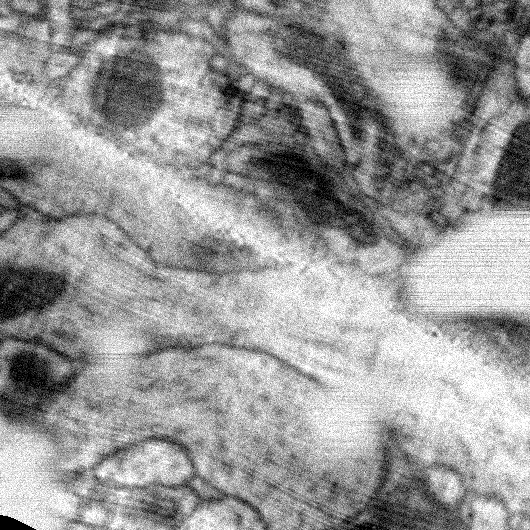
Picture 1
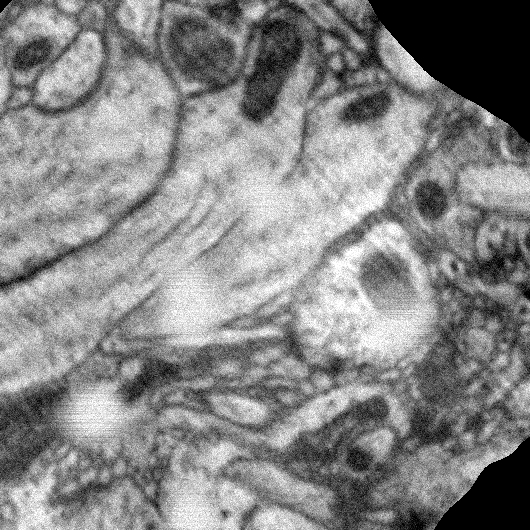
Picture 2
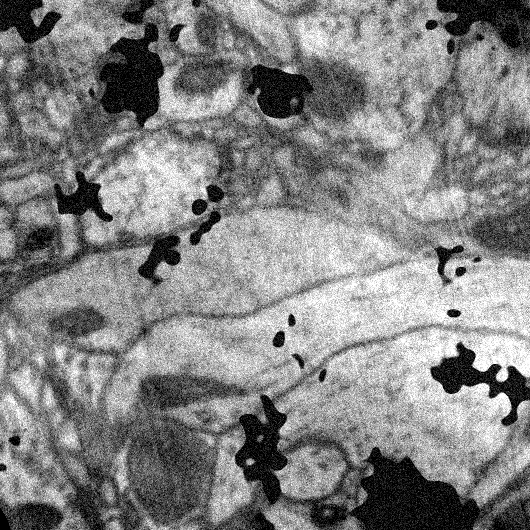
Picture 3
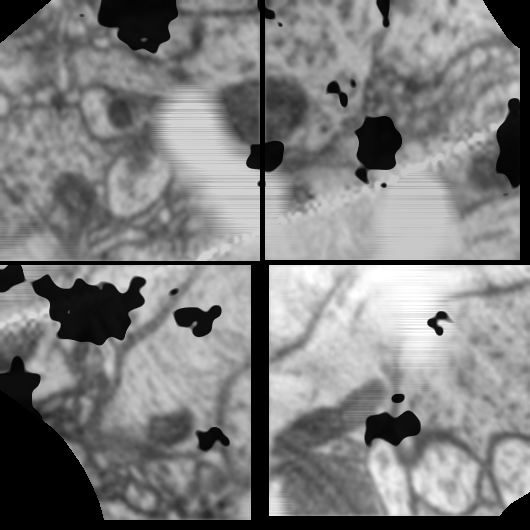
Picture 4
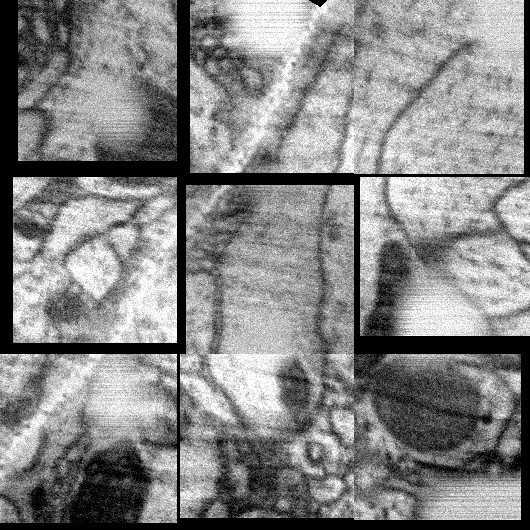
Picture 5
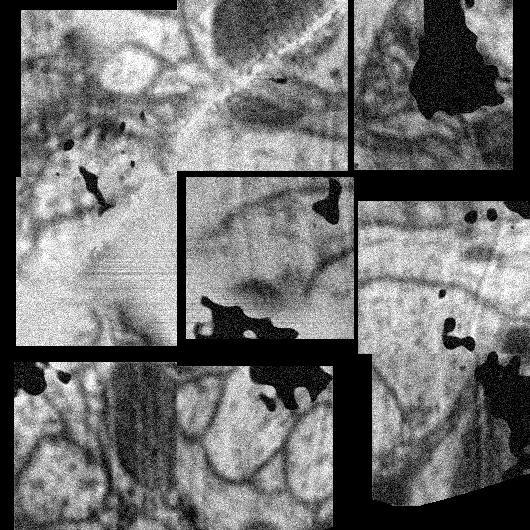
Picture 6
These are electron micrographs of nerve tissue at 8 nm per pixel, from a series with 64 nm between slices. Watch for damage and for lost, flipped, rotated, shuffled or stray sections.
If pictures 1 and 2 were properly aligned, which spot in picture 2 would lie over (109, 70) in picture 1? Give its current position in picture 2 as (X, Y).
(413, 286)

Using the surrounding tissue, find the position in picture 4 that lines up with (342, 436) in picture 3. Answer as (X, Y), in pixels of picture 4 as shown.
(456, 435)

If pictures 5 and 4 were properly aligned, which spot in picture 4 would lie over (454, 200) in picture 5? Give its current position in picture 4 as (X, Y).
(458, 401)

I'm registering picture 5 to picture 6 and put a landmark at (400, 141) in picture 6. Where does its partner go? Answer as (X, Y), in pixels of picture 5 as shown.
(321, 36)

